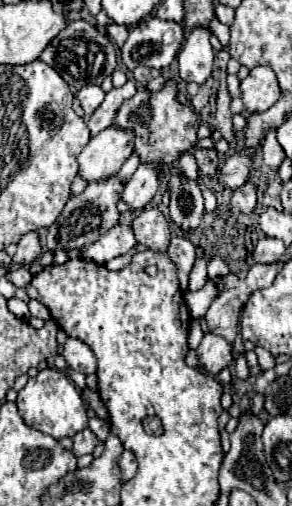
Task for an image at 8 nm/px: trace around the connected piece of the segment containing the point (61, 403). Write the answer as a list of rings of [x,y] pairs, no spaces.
[[[44,369],[34,379],[30,379],[26,383],[26,387],[18,393],[16,405],[18,405],[22,419],[30,427],[34,427],[42,433],[48,433],[56,439],[74,437],[74,433],[88,427],[88,413],[86,413],[86,405],[82,401],[80,391],[76,389],[74,383],[70,383],[66,379],[66,375],[62,375],[56,369]]]

